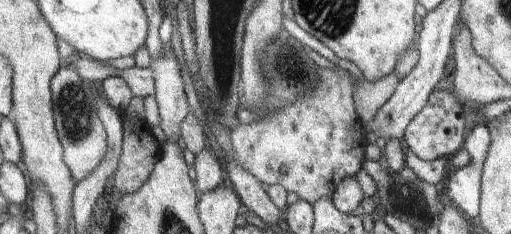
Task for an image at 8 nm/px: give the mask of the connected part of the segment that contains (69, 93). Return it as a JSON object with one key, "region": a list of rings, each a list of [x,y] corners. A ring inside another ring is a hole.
{"region":[[[63,65],[52,80],[52,105],[56,127],[64,148],[64,161],[77,185],[90,177],[108,154],[108,130],[98,113],[98,98],[77,69]]]}

